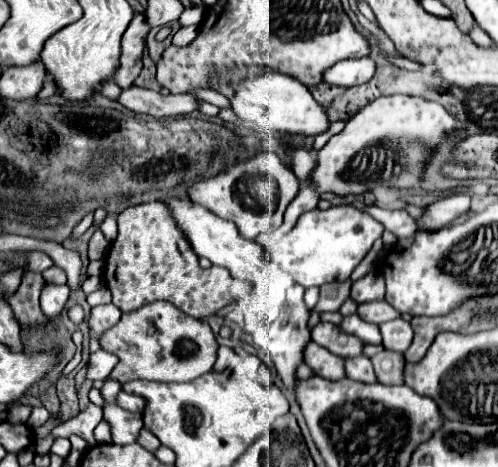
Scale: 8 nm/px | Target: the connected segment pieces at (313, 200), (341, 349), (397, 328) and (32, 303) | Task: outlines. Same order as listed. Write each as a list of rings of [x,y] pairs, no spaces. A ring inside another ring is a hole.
[[[308,188],[308,190],[302,190],[298,192],[296,200],[292,200],[292,204],[286,208],[286,214],[284,214],[284,224],[282,224],[282,232],[288,232],[294,228],[296,220],[300,214],[308,212],[308,210],[314,210],[316,204],[320,200],[320,194],[314,190],[314,188]]]
[[[320,322],[312,330],[312,340],[316,344],[320,344],[322,348],[326,348],[326,350],[334,352],[336,356],[342,356],[342,358],[360,356],[362,350],[364,350],[364,342],[362,340],[342,332],[340,326],[334,326],[334,324],[328,324],[328,322]]]
[[[396,318],[388,324],[380,324],[380,332],[382,332],[382,338],[384,338],[384,348],[386,350],[396,350],[396,352],[406,352],[408,346],[412,344],[412,326],[410,322],[402,320],[402,318]]]
[[[26,272],[18,290],[8,298],[14,316],[20,324],[26,326],[34,326],[38,322],[46,322],[46,316],[40,310],[38,304],[38,296],[40,296],[40,288],[44,284],[42,274],[34,274],[34,272]]]

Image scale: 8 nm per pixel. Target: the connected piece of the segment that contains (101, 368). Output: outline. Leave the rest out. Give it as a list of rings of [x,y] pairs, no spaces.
[[[98,350],[94,354],[90,354],[90,370],[88,370],[88,378],[90,380],[106,380],[112,372],[112,368],[118,364],[118,356],[110,354],[106,350]]]

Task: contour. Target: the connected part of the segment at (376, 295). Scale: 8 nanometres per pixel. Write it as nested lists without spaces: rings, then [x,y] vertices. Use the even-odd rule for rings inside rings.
[[[368,272],[364,278],[352,284],[350,296],[362,304],[362,302],[372,302],[384,298],[384,278],[378,272]]]

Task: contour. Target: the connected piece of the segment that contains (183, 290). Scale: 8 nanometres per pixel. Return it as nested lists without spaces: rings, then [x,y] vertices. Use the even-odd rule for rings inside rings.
[[[164,202],[130,206],[118,214],[116,252],[112,242],[102,276],[112,292],[112,304],[122,312],[132,312],[154,300],[166,300],[198,320],[214,316],[226,304],[238,300],[240,294],[250,290],[248,282],[234,280],[226,268],[198,266],[196,252]]]

